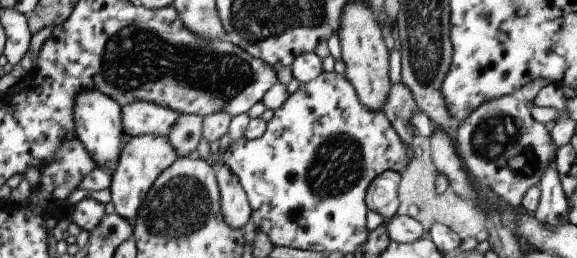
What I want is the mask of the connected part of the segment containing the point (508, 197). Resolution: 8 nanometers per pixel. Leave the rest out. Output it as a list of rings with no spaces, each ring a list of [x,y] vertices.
[[[514,94],[486,101],[467,114],[456,127],[456,142],[457,155],[464,161],[466,171],[482,186],[487,186],[499,200],[507,202],[508,207],[513,210],[520,206],[527,189],[538,185],[544,169],[553,161],[557,149],[549,136],[549,126],[535,121],[531,111],[525,106],[525,101],[519,100]]]

